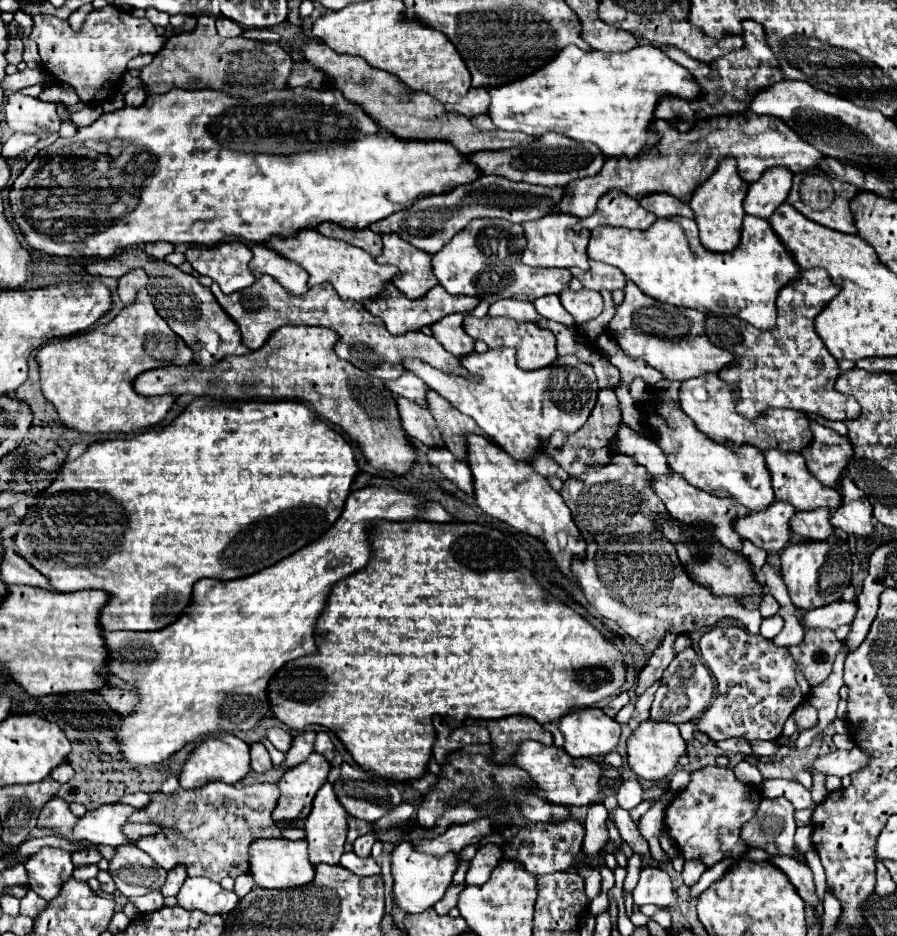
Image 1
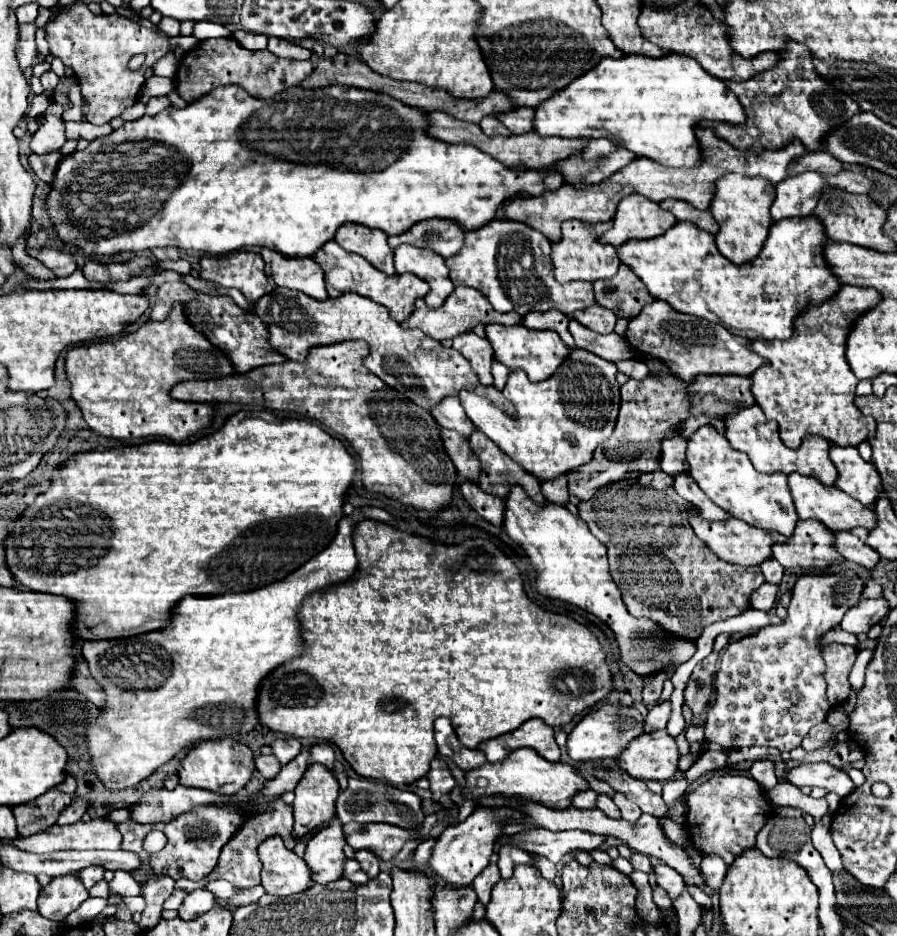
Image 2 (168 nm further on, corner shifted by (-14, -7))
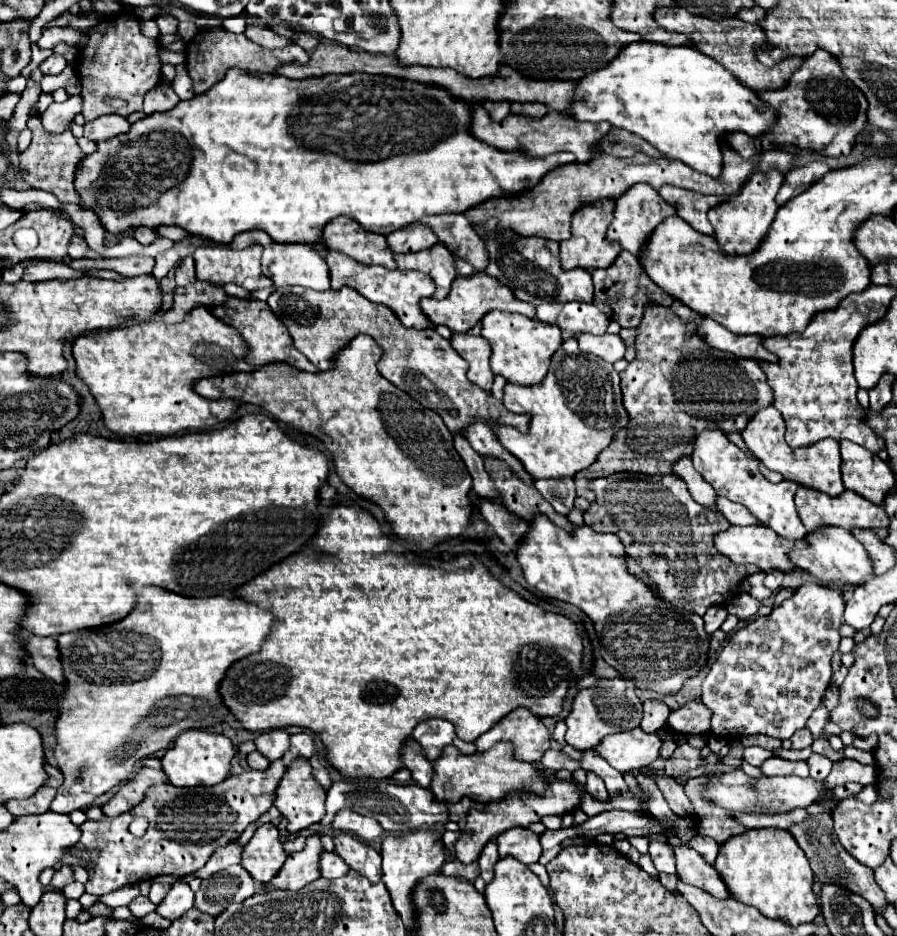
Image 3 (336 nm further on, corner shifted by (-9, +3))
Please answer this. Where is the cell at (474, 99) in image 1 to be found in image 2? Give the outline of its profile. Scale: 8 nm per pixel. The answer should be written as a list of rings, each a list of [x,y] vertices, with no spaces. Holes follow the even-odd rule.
[[[518,106],[510,114],[508,112],[498,112],[498,114],[492,114],[492,116],[498,118],[512,134],[522,134],[522,132],[532,130],[532,114],[534,114],[534,108]]]

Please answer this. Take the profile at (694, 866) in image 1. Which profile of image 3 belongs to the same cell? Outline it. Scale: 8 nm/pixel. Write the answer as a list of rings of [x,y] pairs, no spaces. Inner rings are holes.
[[[695,834],[689,840],[689,846],[693,850],[697,850],[707,864],[713,864],[715,858],[717,858],[717,852],[719,852],[719,844],[713,842],[713,838],[705,838],[705,836],[699,836],[699,834]]]

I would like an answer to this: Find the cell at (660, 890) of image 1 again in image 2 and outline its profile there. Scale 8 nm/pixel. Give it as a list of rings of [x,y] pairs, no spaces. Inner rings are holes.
[[[658,864],[654,868],[654,876],[656,876],[656,884],[660,888],[664,888],[672,900],[676,900],[684,892],[684,886],[686,886],[684,878],[674,868],[670,868],[666,864]]]

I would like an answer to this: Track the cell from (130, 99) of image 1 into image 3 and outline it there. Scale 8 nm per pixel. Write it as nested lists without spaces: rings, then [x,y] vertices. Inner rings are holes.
[[[159,84],[153,90],[149,90],[149,94],[145,94],[145,106],[143,112],[145,114],[155,114],[155,112],[167,112],[171,108],[175,108],[179,102],[179,96],[173,92],[171,84]]]

